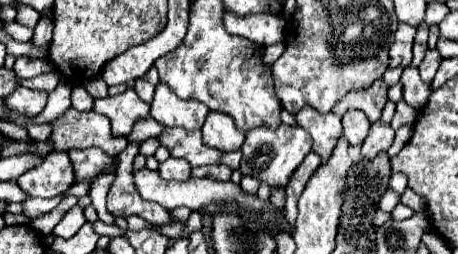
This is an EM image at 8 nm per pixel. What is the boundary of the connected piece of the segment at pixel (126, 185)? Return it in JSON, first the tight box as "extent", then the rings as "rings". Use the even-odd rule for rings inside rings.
{"extent":[108,143,172,225],"rings":[[[129,143],[125,150],[118,155],[116,179],[114,179],[110,195],[108,195],[108,211],[118,217],[138,215],[154,225],[172,223],[170,213],[164,207],[142,199],[134,187],[133,162],[139,153],[139,146],[140,144],[137,143]]]}

